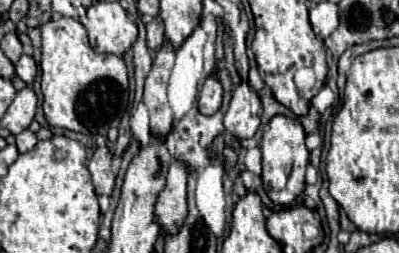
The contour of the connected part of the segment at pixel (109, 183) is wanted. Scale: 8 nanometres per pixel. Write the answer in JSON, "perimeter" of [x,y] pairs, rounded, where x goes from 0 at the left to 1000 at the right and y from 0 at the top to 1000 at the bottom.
{"perimeter":[[[266,577],[241,585],[236,617],[221,640],[221,672],[231,688],[231,719],[241,743],[241,767],[281,767],[286,743],[286,680],[281,680],[281,601]]]}

